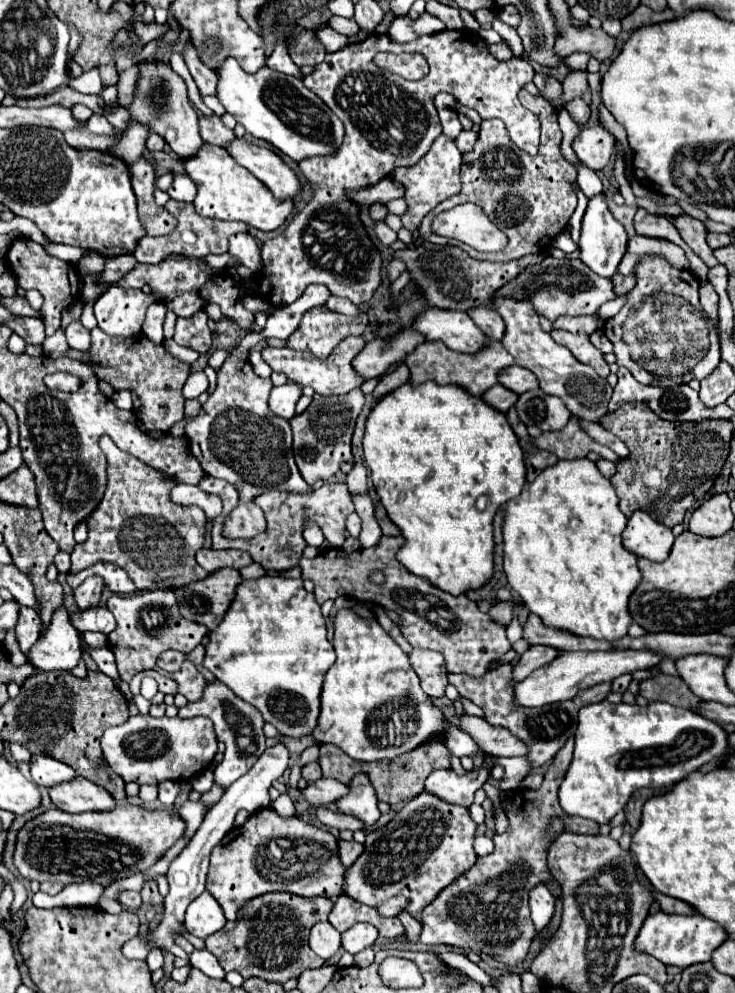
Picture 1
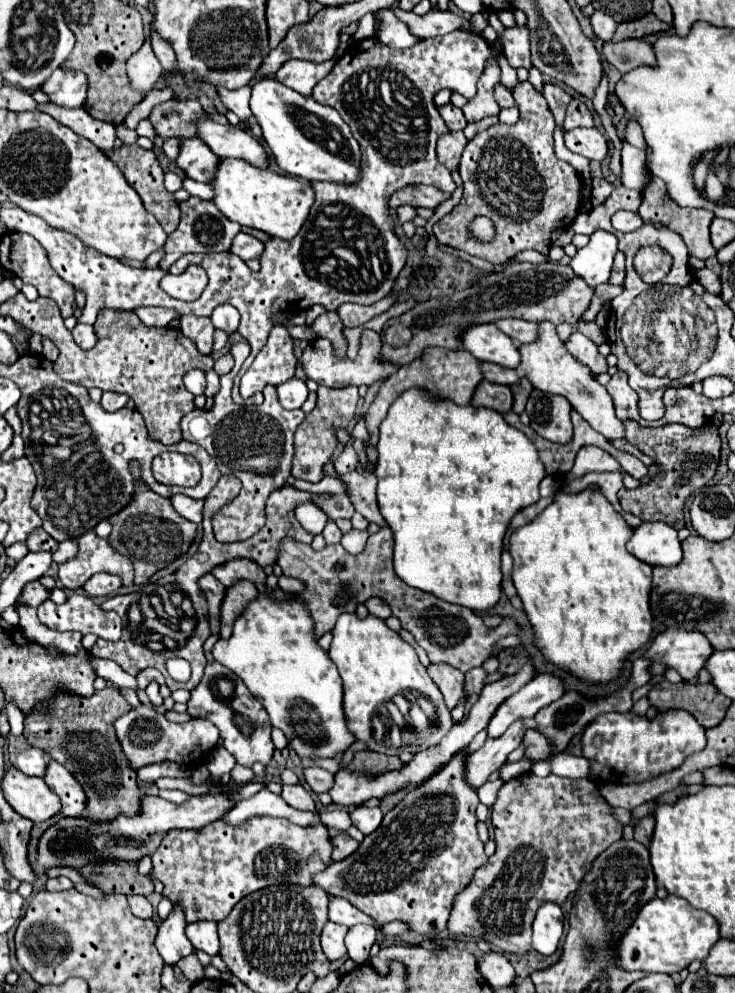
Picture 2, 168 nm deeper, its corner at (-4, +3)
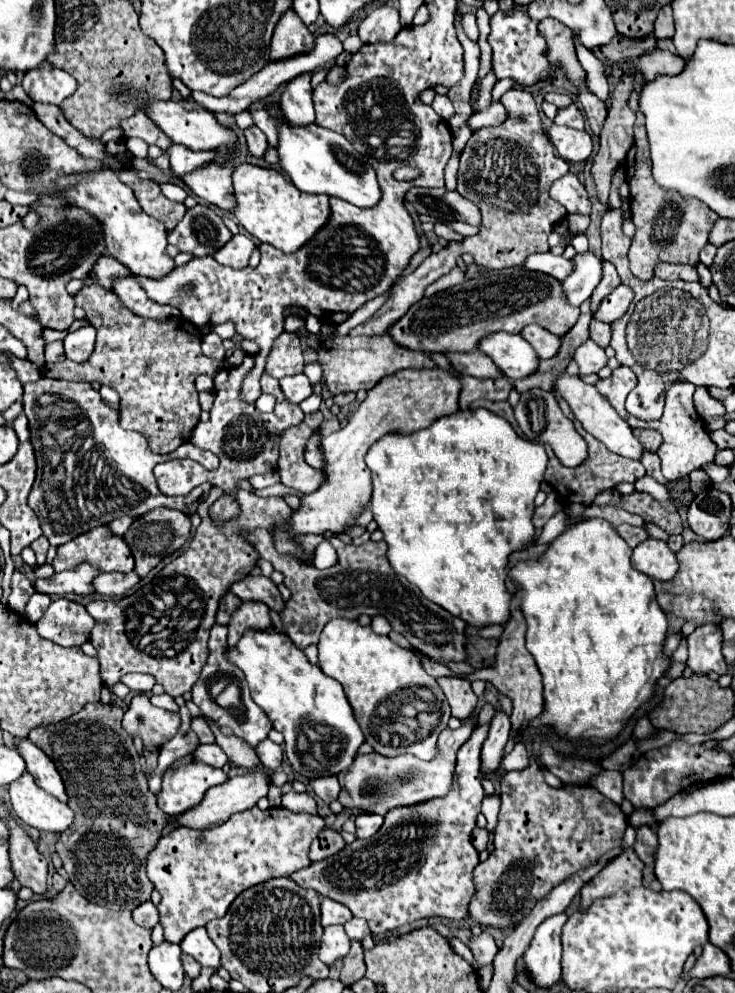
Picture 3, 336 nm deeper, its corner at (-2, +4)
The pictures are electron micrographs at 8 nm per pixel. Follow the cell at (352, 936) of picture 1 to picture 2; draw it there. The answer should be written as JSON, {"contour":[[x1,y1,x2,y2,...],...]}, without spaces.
{"contour":[[355,925,349,929,349,933,345,937,345,945,347,945,349,957,355,963,359,963,359,965,367,963,369,949,375,943,375,935,377,935,377,929,373,925]]}

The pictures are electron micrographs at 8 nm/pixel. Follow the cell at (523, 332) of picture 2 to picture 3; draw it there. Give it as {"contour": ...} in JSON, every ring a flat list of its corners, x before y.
{"contour":[[529,324,521,330,521,336,533,346,533,350,537,352,539,358,551,358,557,354,557,348,561,346,561,338,553,336,549,330,537,326,537,324]]}

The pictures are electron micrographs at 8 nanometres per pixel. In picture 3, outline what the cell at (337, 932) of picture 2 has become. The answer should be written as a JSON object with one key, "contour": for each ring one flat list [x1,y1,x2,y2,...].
{"contour":[[327,926,323,930,319,958,325,964,333,964,339,958,345,958,349,952,349,936,345,934,343,926]]}

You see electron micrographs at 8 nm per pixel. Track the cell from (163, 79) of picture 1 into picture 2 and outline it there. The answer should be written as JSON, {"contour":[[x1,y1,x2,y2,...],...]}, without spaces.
{"contour":[[193,137,181,139,181,151,175,163,193,181,211,183,211,177,215,175,215,165,219,165,219,157,215,157,215,153,211,153,211,149,203,141]]}

